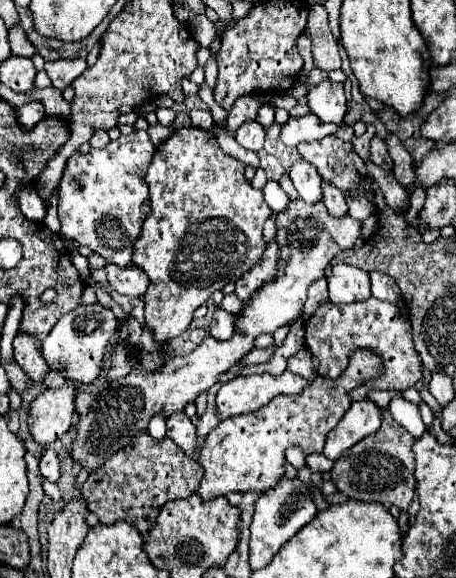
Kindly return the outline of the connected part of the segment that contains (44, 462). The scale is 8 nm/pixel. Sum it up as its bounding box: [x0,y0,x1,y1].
[40,447,60,483]

